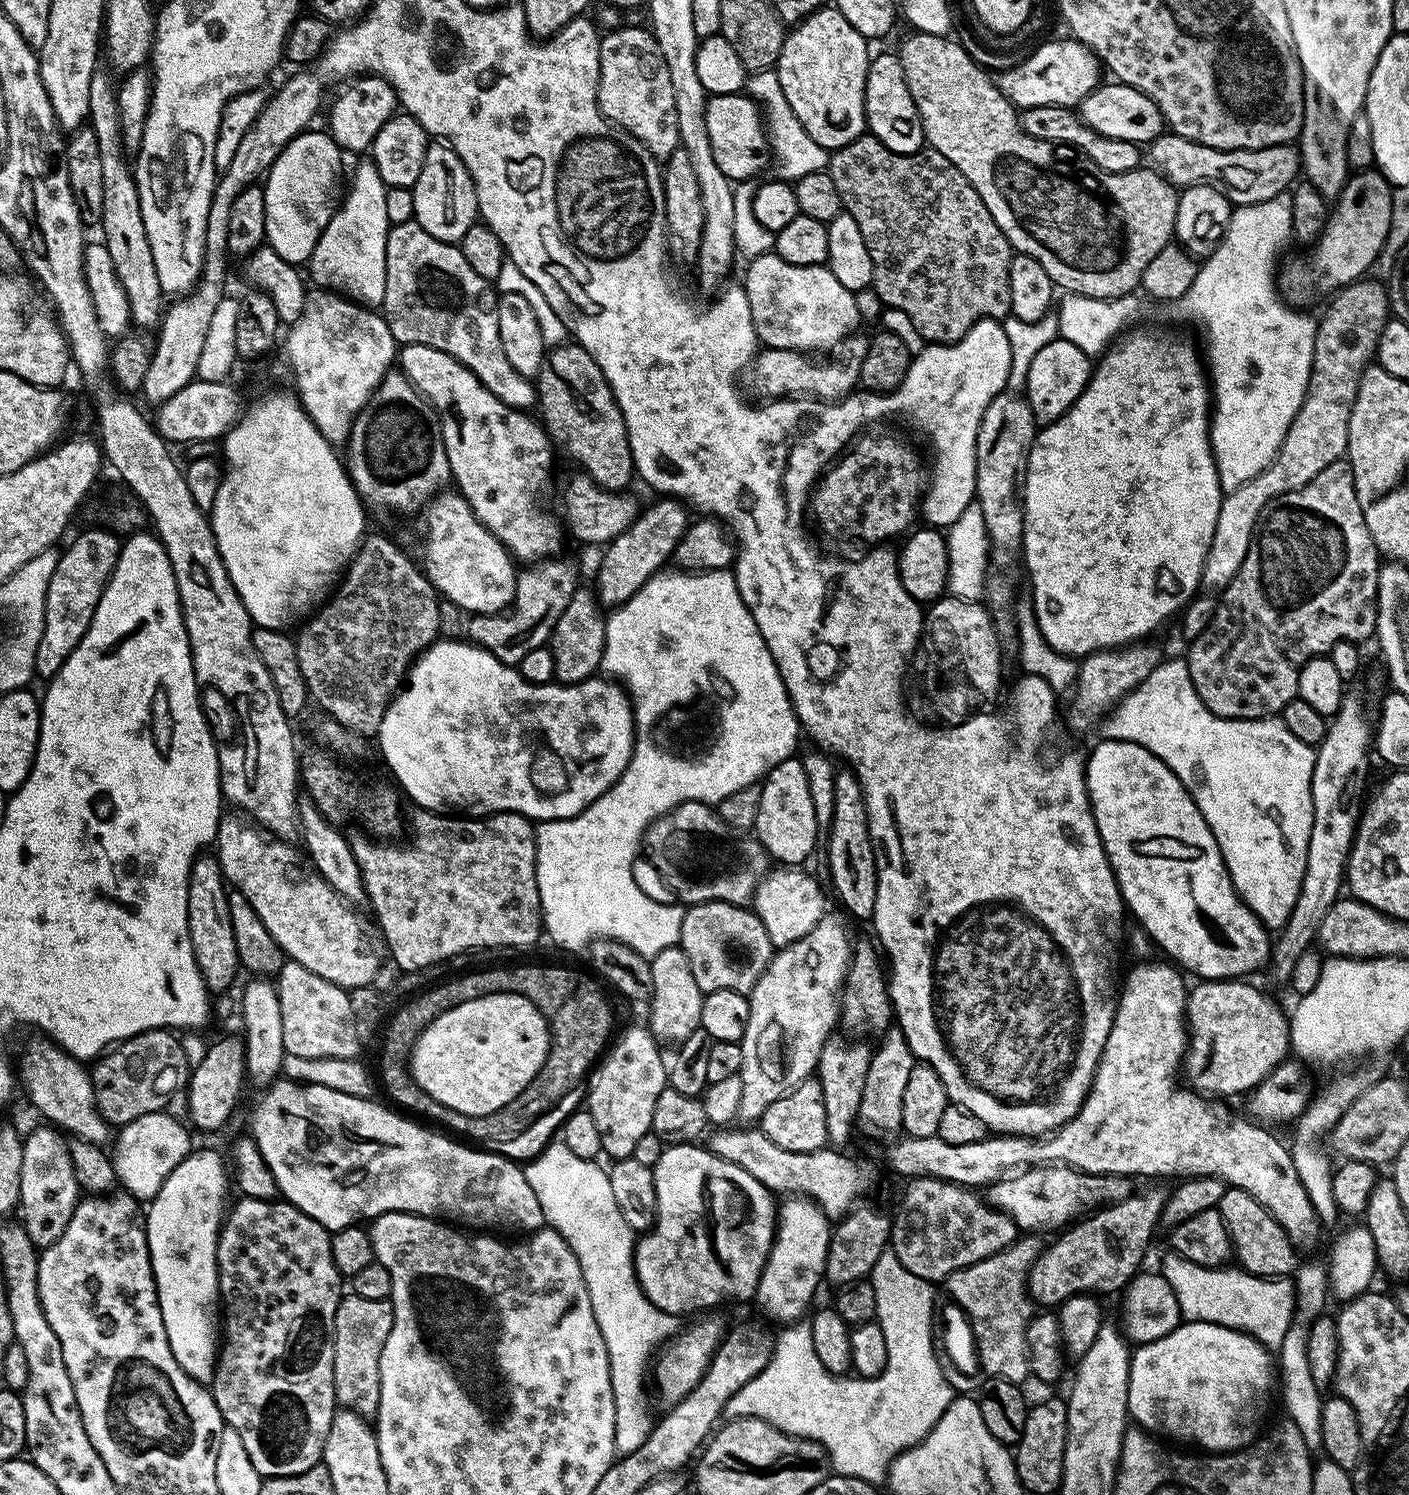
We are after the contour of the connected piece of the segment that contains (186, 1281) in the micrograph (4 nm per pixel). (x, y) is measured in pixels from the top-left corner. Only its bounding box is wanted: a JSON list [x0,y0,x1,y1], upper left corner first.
[146,1147,230,1386]

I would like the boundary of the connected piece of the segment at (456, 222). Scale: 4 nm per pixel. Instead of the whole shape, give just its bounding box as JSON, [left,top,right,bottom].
[412,143,480,244]

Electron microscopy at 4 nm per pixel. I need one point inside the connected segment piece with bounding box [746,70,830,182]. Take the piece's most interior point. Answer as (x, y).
(796, 154)

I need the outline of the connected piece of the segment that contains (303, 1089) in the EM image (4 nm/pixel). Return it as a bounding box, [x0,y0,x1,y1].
[250,1078,545,1234]

